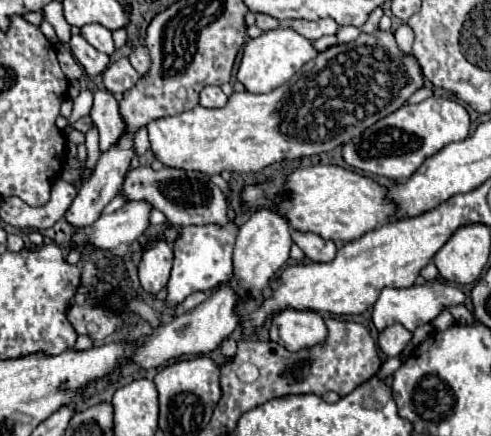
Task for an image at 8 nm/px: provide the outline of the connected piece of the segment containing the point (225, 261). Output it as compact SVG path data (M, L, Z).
M234 224L222 226L184 226L182 236L174 242L174 266L168 280L166 306L178 308L194 292L210 292L222 286L232 276L232 248L238 228Z

